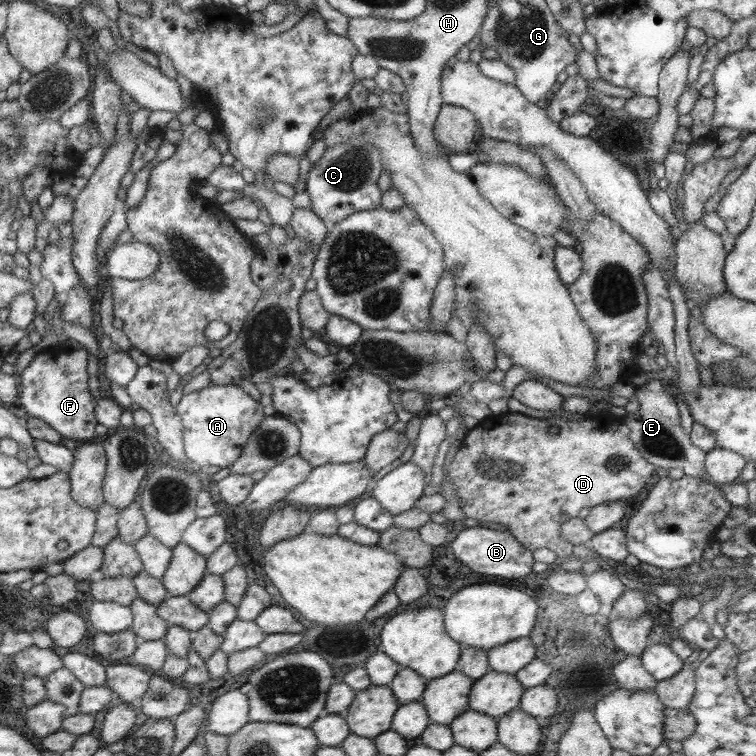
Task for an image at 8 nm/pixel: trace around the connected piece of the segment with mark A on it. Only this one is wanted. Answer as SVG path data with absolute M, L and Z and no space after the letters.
M211 385L182 396L175 410L181 419L184 453L194 468L208 466L228 468L245 446L245 440L263 420L263 406L253 400L241 387L234 385Z

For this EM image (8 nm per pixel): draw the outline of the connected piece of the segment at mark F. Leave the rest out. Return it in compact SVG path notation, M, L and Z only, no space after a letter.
M54 346L53 350L37 353L20 373L20 407L28 416L41 419L62 437L71 440L91 440L96 436L97 421L94 404L87 386L87 352L85 349L66 350Z

